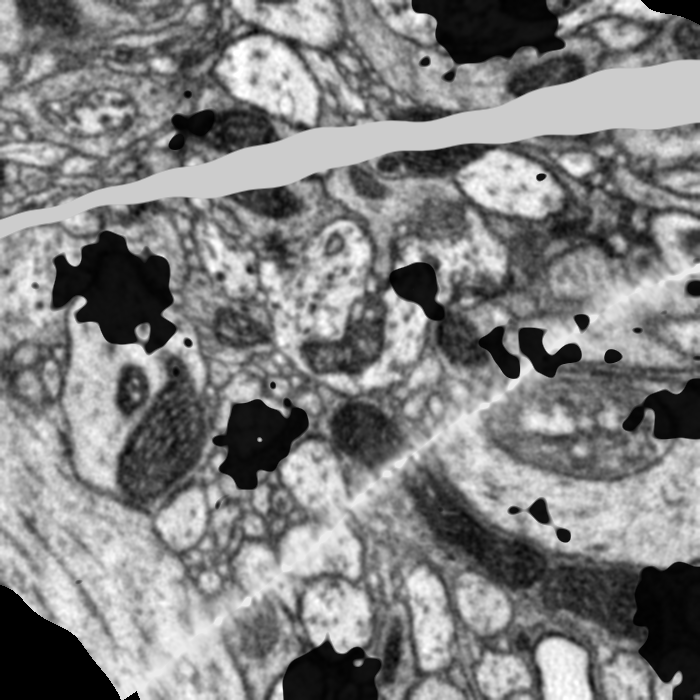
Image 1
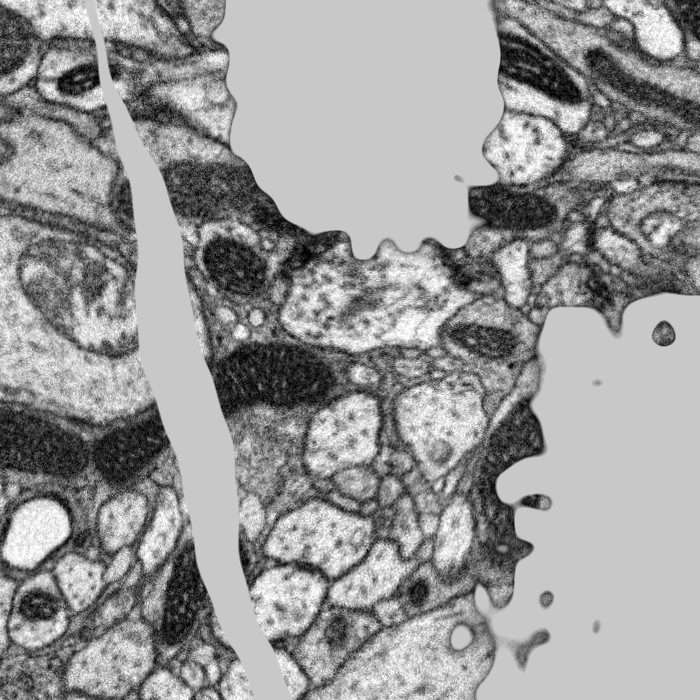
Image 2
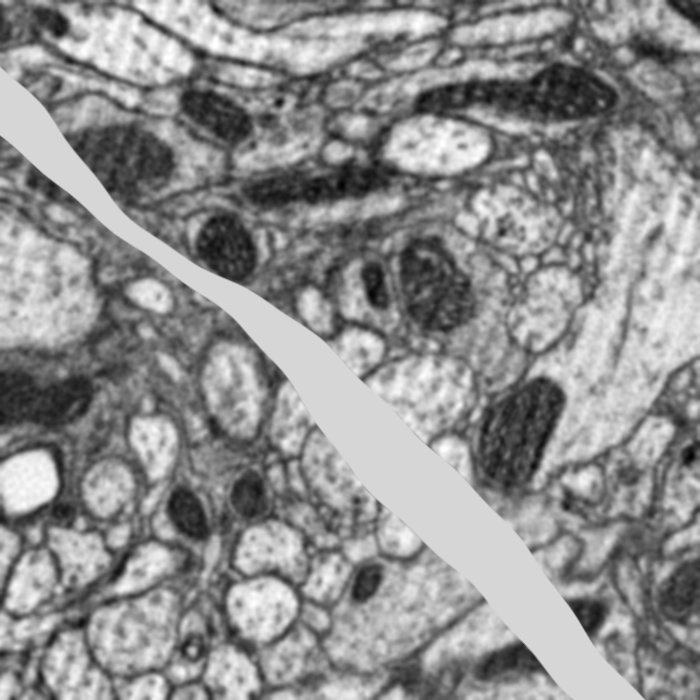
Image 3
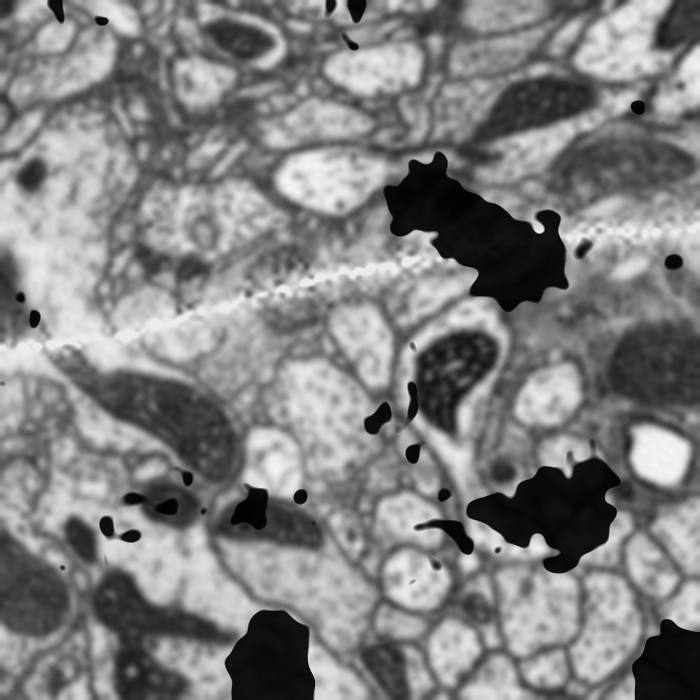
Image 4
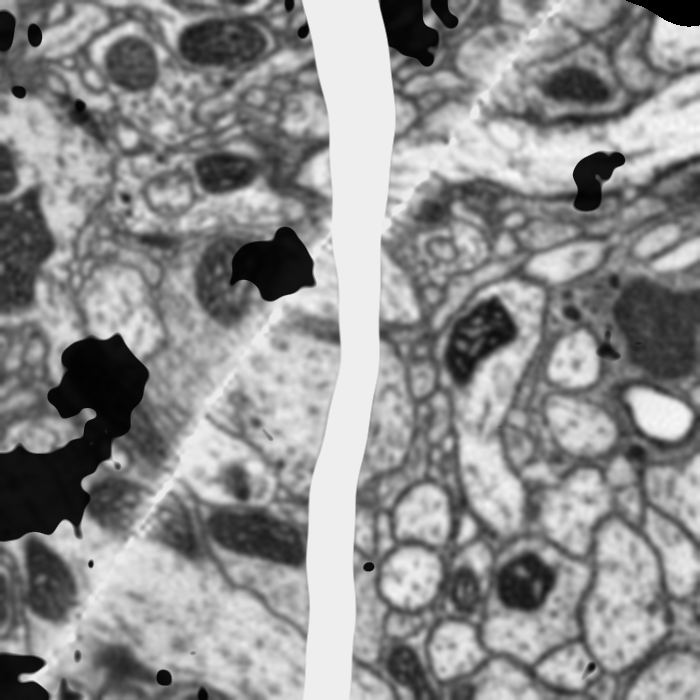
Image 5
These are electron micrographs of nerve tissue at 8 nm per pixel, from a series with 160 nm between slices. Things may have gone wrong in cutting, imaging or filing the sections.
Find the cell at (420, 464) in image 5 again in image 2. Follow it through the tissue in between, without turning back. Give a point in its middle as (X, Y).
(402, 526)

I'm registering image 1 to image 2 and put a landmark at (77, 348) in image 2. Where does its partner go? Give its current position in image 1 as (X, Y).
(619, 485)

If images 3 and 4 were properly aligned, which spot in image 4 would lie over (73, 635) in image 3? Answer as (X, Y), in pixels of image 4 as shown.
(609, 618)

